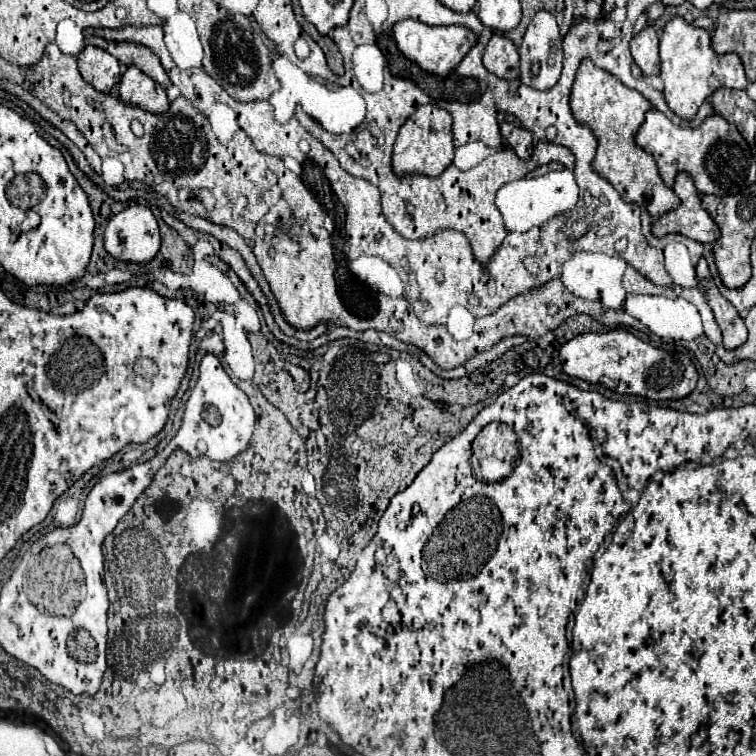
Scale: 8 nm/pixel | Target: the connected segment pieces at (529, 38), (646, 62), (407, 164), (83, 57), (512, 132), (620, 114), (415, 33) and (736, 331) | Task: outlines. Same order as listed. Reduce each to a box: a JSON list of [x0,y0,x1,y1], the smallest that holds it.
[[518,10,562,90],[630,26,660,74],[392,104,454,176],[78,46,120,92],[500,122,534,160],[570,60,680,220],[392,20,476,76],[696,258,748,350]]

